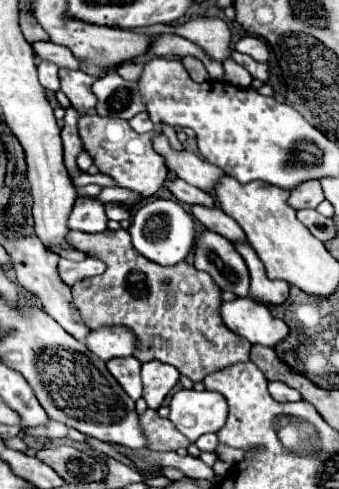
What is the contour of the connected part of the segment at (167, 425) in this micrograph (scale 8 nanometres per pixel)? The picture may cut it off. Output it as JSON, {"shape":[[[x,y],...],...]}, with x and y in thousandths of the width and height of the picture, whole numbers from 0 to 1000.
{"shape":[[[428,838],[428,847],[410,855],[410,867],[422,875],[440,920],[504,924],[558,912],[558,900],[504,867],[504,859],[469,855],[457,838]]]}

